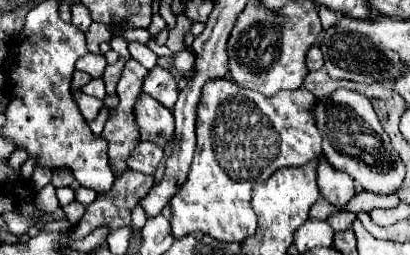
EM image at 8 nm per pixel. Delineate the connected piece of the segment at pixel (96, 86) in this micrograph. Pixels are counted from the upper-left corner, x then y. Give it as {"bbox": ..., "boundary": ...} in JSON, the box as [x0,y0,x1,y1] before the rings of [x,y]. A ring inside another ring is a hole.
{"bbox":[83,78,107,100],"boundary":[[[101,78],[97,80],[91,80],[87,86],[83,86],[83,92],[89,94],[89,96],[95,96],[99,100],[103,100],[107,94],[105,94],[105,82]]]}

